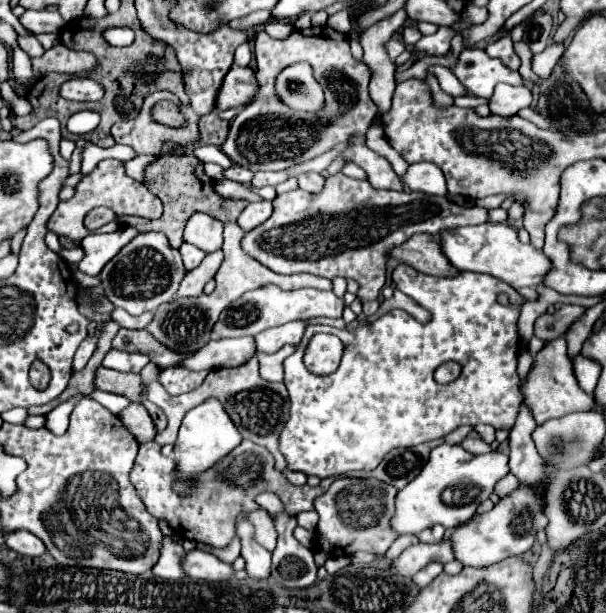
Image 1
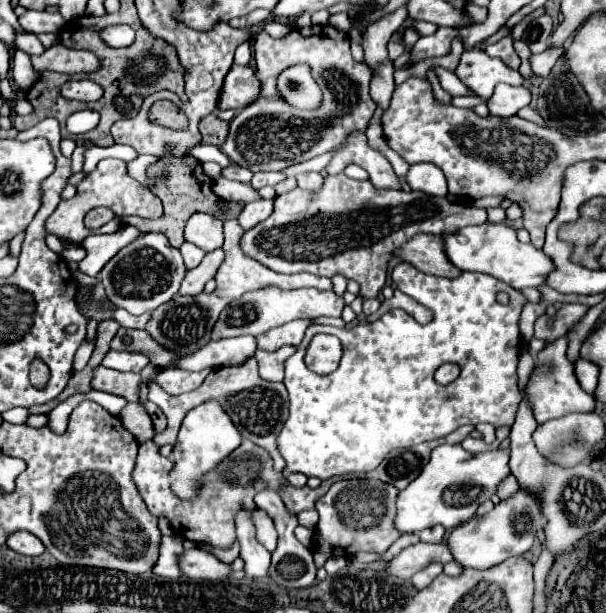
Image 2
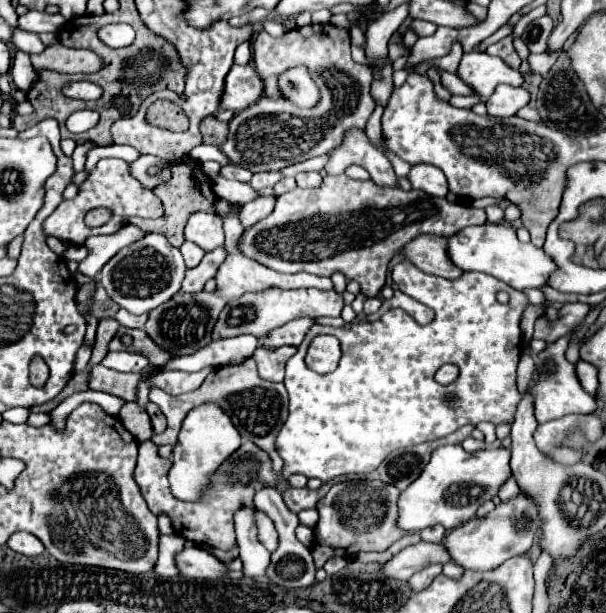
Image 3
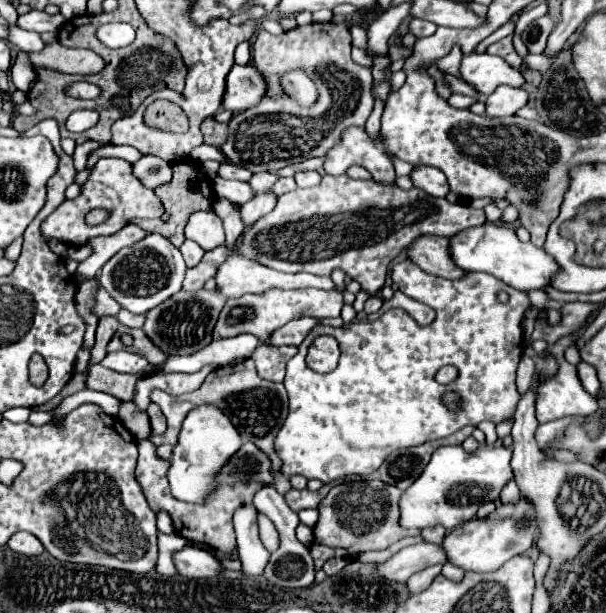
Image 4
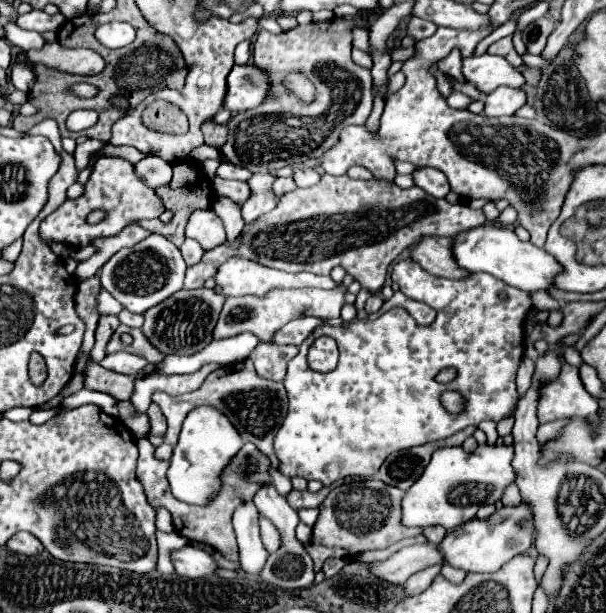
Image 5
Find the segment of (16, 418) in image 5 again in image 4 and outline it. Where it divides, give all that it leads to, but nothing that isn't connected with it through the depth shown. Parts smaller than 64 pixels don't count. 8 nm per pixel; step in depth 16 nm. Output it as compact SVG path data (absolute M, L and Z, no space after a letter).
M15 407L5 411L2 416L13 423L20 423L28 421L31 412L32 410L30 408Z

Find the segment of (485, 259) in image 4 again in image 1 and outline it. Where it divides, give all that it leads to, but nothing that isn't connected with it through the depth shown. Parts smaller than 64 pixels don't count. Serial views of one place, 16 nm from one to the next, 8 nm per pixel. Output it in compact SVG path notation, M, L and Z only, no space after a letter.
M486 222L478 226L454 228L452 232L440 232L438 236L442 242L442 252L452 266L456 266L458 270L490 274L494 278L504 280L512 288L542 284L544 274L552 268L550 260L540 250L536 250L532 244L522 244L518 240L516 230L506 222L502 224Z

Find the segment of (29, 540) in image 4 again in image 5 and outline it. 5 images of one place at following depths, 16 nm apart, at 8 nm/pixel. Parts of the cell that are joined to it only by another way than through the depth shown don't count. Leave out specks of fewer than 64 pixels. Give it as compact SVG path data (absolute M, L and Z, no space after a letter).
M18 532L16 536L12 536L6 546L18 554L26 554L26 556L36 556L44 550L44 546L40 544L40 540L36 540L36 536L28 534L28 532Z

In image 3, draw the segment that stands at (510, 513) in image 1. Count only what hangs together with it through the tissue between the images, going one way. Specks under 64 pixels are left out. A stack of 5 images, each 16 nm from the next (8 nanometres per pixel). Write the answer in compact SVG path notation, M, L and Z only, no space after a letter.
M520 492L516 500L500 502L492 512L488 512L484 518L472 518L464 522L460 528L454 528L444 544L450 550L450 556L456 564L470 570L492 570L500 566L504 560L512 556L526 554L530 546L534 544L534 538L540 530L540 514L536 512L536 504Z

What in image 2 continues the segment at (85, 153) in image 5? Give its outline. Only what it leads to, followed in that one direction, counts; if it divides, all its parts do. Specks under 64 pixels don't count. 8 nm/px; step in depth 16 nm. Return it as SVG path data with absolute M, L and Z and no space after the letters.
M86 145L77 146L71 156L72 164L71 170L72 173L78 173L82 171L82 166L84 162L84 152L86 151Z

